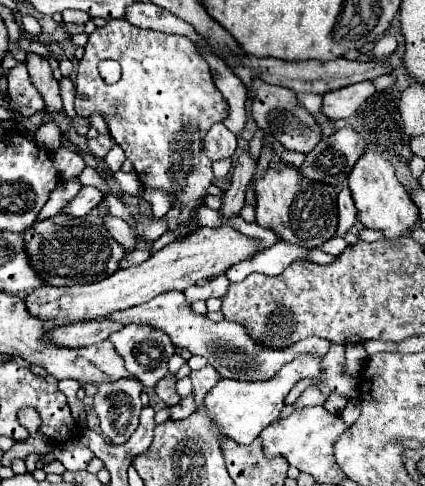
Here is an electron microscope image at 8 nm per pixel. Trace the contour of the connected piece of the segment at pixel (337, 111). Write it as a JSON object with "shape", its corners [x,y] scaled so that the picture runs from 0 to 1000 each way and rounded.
{"shape":[[[854,167],[840,175],[816,175],[788,187],[765,191],[760,204],[760,237],[774,245],[816,245],[835,237],[835,228],[849,220],[859,204],[868,204],[882,191],[878,167]]]}

